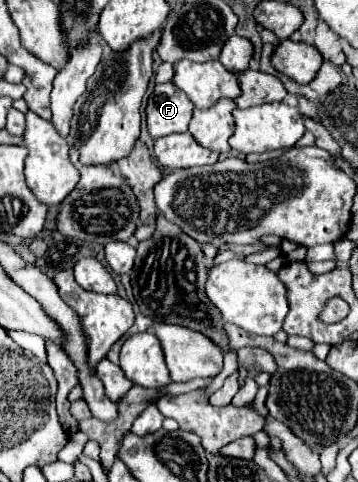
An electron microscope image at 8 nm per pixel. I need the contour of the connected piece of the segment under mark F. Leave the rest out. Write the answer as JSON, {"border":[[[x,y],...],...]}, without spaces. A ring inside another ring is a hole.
{"border":[[[170,81],[158,83],[146,107],[146,123],[148,123],[150,135],[158,139],[170,133],[188,131],[192,111],[194,111],[194,105],[190,103],[190,99],[182,89],[174,87],[174,83]]]}

